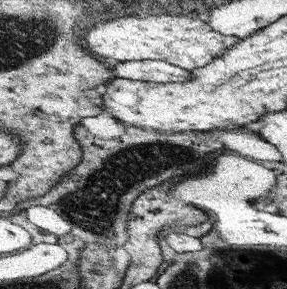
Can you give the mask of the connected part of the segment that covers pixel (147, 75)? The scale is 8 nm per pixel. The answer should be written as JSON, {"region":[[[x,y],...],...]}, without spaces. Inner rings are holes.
{"region":[[[134,60],[114,63],[115,77],[149,82],[185,82],[192,80],[192,71],[164,60]]]}

